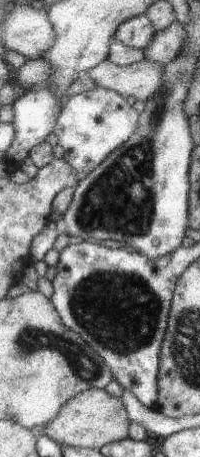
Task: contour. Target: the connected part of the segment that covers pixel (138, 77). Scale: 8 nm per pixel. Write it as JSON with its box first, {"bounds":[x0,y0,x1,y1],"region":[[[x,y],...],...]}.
{"bounds":[83,58,164,102],"region":[[[104,58],[83,76],[90,77],[99,88],[112,90],[125,98],[131,96],[143,102],[151,98],[164,81],[162,65],[150,63],[144,58],[127,66],[117,66]]]}

